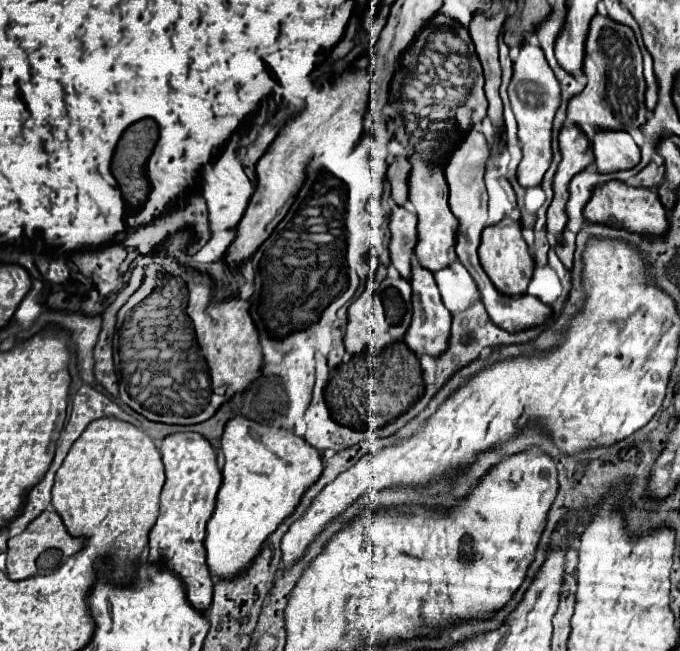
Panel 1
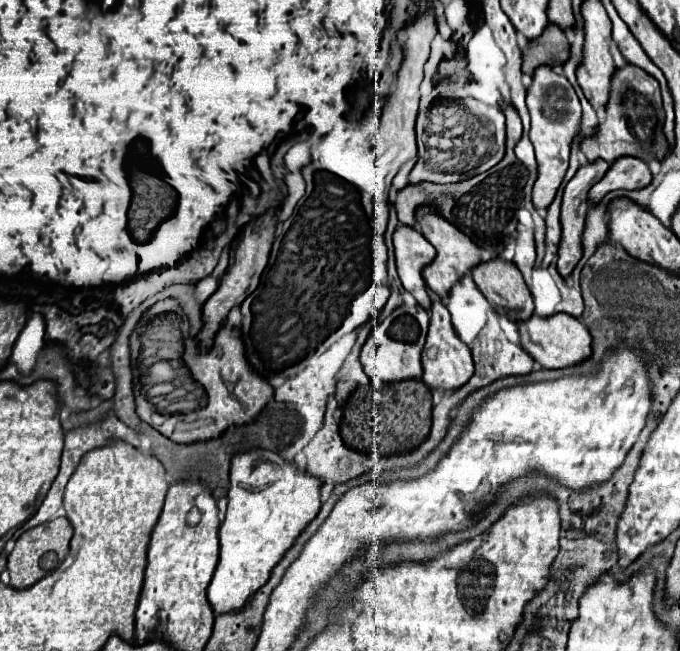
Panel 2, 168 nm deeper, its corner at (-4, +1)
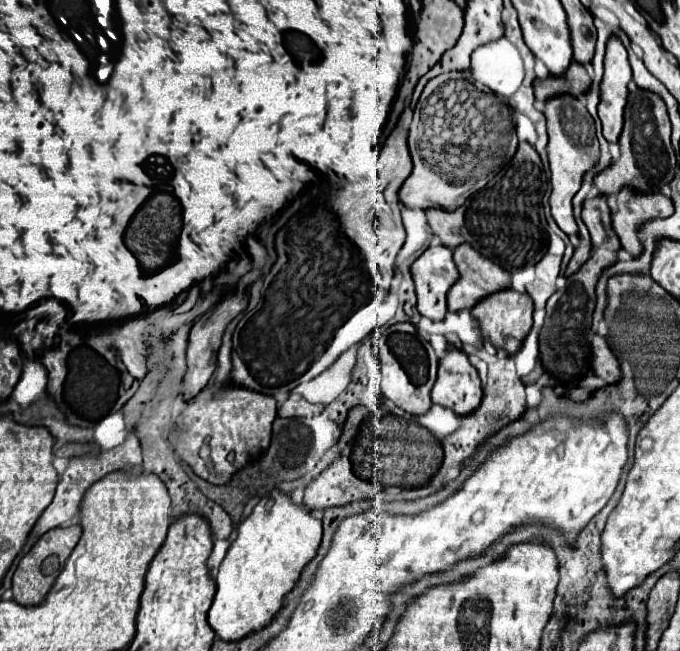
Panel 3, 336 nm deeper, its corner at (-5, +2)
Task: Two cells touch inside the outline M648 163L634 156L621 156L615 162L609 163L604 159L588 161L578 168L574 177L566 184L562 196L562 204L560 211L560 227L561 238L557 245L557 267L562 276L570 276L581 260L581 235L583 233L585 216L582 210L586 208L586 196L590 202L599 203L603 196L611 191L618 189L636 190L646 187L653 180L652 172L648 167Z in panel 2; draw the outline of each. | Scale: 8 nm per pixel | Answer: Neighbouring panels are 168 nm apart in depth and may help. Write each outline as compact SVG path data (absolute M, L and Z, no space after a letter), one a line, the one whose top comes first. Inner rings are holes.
M621 156L611 163L603 178L589 190L589 200L599 203L603 196L618 189L636 190L646 187L653 180L648 163L634 156Z
M597 159L588 161L583 166L578 168L574 177L571 178L570 182L566 184L562 196L562 204L560 211L560 227L561 227L561 238L557 245L557 267L562 276L570 276L577 266L577 263L581 260L581 235L583 233L585 216L582 214L582 210L586 208L586 196L589 197L589 190L593 184L597 184L601 178L603 178L606 171L610 168L611 163L606 162L604 159Z

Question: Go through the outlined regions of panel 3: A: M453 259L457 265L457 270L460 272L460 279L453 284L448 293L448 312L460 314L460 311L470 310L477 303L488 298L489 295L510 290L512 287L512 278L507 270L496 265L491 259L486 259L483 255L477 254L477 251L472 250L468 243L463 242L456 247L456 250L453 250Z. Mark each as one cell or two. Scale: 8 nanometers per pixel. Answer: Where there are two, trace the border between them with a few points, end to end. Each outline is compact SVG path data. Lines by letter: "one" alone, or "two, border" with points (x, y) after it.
A: one

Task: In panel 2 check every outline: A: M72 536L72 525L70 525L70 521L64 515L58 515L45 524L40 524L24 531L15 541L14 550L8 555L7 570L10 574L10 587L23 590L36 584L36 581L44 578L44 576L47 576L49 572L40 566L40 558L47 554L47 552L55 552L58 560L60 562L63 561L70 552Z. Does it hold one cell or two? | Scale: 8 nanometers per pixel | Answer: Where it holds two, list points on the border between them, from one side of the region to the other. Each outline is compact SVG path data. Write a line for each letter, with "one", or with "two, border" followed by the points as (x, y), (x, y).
A: one

